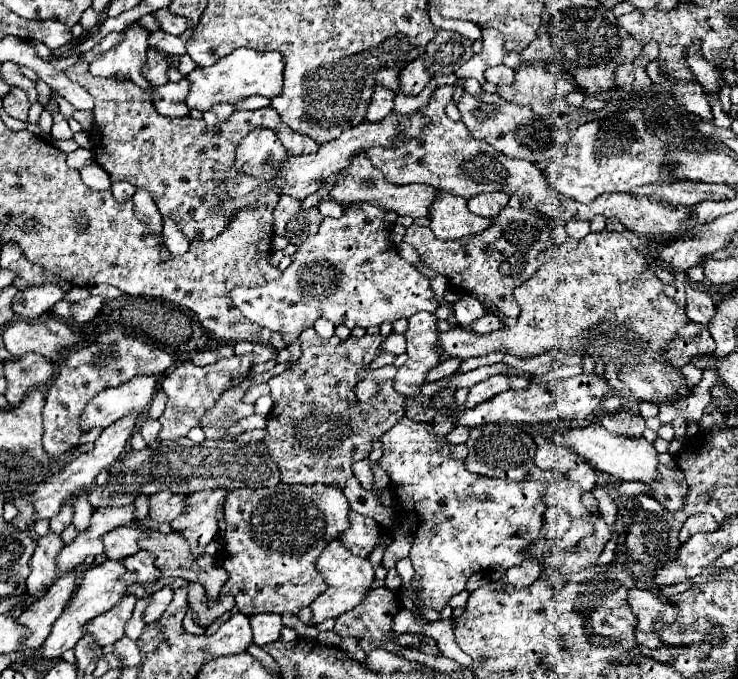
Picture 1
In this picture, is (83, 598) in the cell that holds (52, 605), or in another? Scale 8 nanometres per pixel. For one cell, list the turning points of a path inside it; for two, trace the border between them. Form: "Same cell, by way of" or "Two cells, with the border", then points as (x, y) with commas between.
Two cells, with the border (38, 651), (43, 642), (49, 637), (53, 624), (57, 621), (57, 618), (61, 617), (62, 611), (73, 597), (80, 572)

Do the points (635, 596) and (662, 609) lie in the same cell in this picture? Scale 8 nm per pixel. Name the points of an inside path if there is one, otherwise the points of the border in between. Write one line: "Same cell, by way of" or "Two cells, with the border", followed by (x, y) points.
Same cell, by way of (649, 603)

